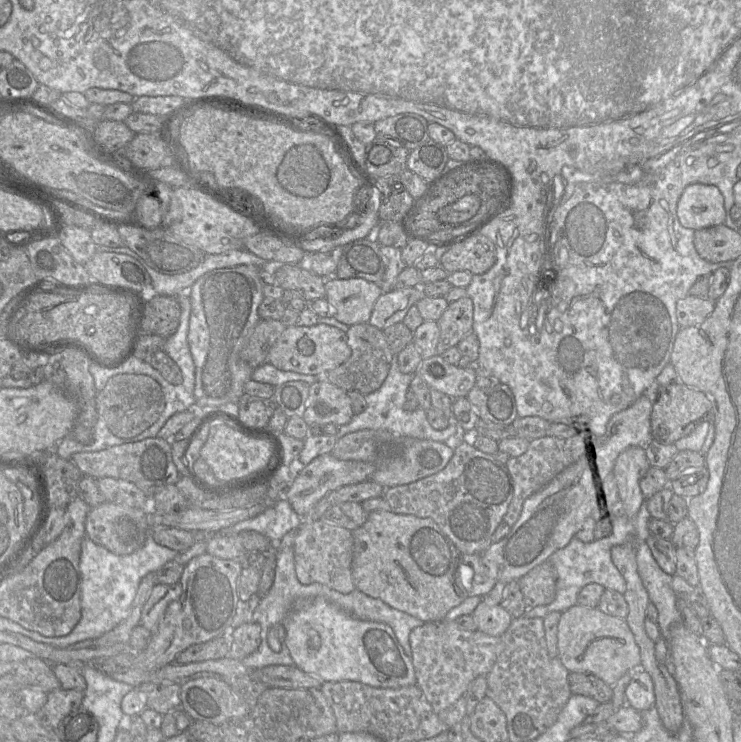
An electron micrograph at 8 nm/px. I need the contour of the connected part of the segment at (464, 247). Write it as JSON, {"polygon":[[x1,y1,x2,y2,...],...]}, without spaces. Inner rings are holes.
{"polygon":[[481,233,455,244,440,255,439,265,448,273,468,271,482,274,495,263,496,253,492,241]]}

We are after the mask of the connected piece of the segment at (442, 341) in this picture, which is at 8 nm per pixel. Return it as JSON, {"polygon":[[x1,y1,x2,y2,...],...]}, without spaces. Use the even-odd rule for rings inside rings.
{"polygon":[[465,296,448,304,446,310,437,321,439,326,439,341,436,347,437,355,441,355,457,344,472,330,473,302]]}

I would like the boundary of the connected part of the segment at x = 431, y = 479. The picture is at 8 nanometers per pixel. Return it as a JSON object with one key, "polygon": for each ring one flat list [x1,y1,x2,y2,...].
{"polygon":[[459,428,459,438,452,441,454,451,448,464,438,473,421,478,410,484,386,488,383,497,396,514,432,518,452,540,461,555,482,554,493,542,492,535,504,521,513,497,513,481,505,464,497,461,492,454,486,454,474,447,469,434]]}

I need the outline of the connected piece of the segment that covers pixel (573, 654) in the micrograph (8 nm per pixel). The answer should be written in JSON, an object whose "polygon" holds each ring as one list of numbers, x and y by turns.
{"polygon":[[579,604,562,613,558,625,558,658,570,673,592,673,612,688,627,672,641,668,640,649,627,621,608,615,598,607,586,607]]}

